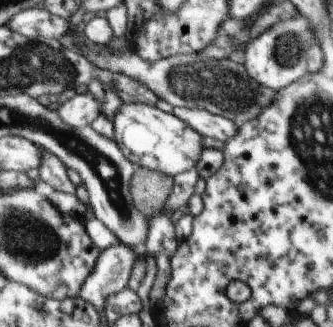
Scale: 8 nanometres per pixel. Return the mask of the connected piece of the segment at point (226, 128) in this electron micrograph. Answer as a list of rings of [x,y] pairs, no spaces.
[[[174,107],[173,114],[186,121],[203,137],[210,137],[222,142],[230,140],[239,129],[239,126],[230,119],[202,109]]]

